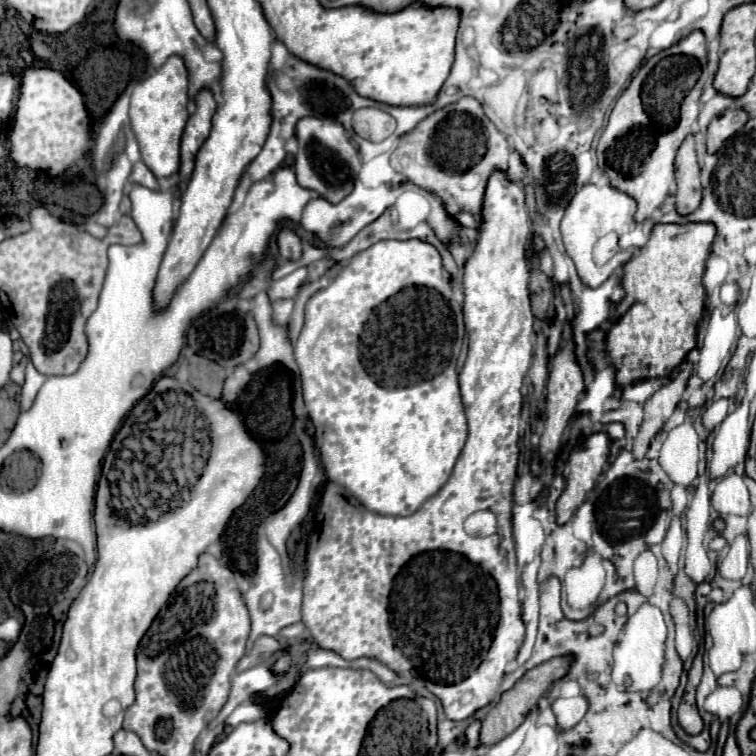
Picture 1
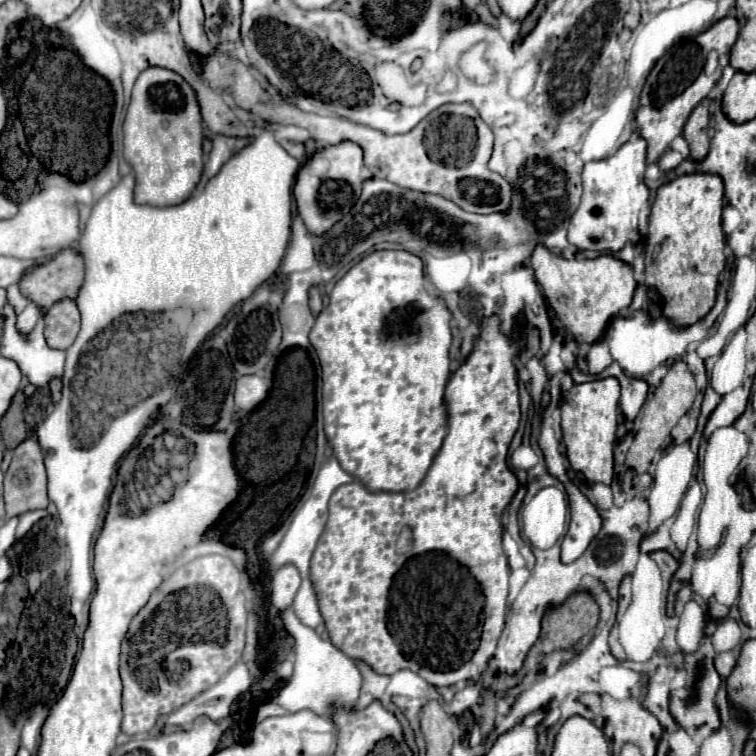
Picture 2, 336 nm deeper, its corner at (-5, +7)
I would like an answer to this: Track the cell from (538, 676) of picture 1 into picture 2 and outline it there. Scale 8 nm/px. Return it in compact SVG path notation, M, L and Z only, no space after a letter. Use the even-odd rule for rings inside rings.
M576 591L562 605L548 607L540 633L542 651L550 653L576 645L596 627L598 615L600 609L590 591Z

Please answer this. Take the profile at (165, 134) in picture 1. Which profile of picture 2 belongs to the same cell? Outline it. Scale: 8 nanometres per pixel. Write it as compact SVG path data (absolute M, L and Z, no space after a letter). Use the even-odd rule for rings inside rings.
M160 67L142 71L134 83L124 119L124 159L136 173L136 203L152 207L184 203L202 177L202 137L202 117L194 89L174 71Z

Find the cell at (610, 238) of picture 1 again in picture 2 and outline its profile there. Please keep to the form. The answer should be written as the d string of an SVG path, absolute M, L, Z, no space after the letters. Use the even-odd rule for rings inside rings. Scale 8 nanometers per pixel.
M632 137L608 159L586 163L582 171L584 193L578 211L570 219L568 241L578 249L620 251L636 229L646 238L650 208L645 205L650 203L650 196L656 195L658 190L654 187L652 193L650 183L655 180L654 176L645 176L646 168L646 141L642 137Z

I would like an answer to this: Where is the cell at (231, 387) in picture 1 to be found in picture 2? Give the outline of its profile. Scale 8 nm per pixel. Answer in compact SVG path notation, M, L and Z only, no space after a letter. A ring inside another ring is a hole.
M244 375L236 379L236 407L242 411L252 411L256 405L260 405L266 399L268 387L260 375Z

